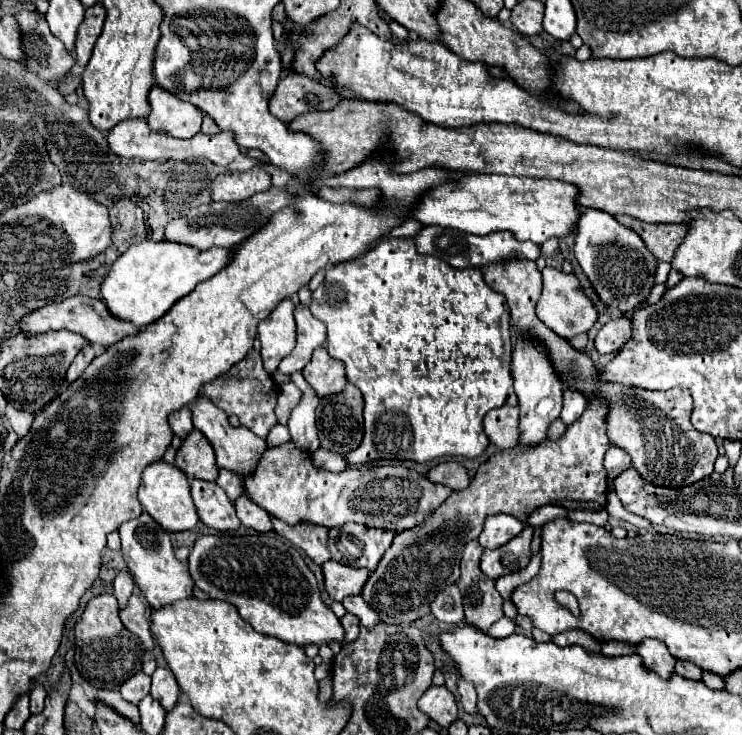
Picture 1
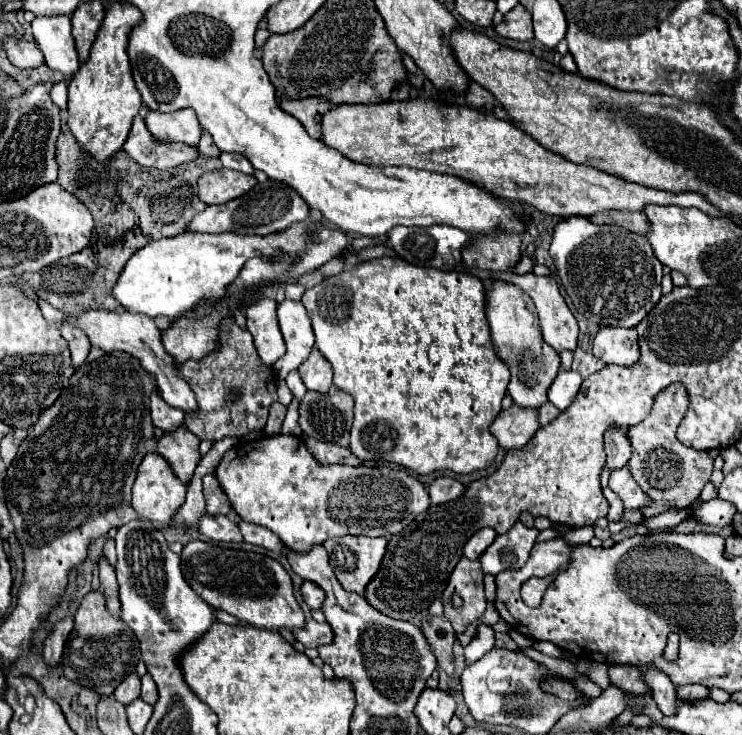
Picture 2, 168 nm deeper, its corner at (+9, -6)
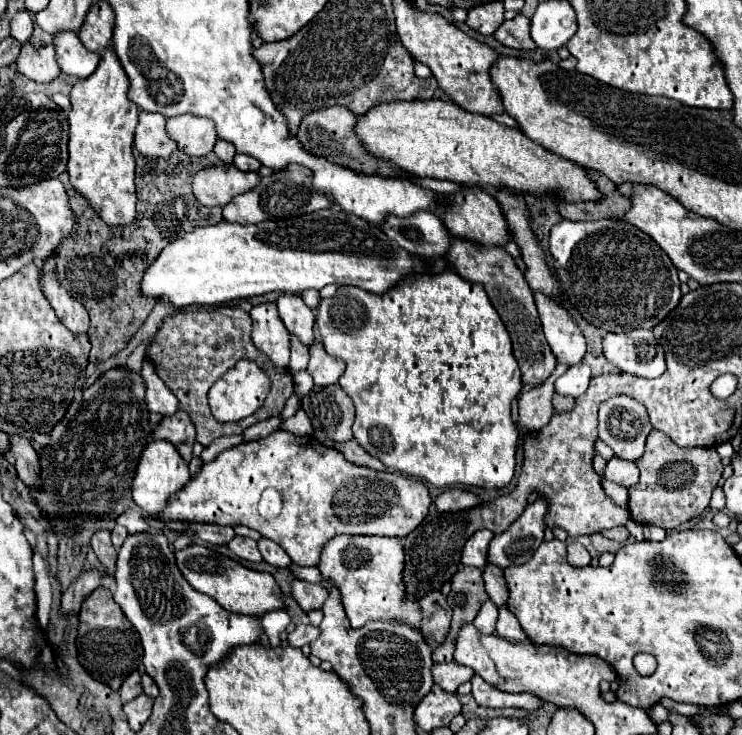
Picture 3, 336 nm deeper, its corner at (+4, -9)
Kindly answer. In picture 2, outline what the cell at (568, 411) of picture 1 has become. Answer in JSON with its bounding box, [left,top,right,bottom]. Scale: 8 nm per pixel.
[548,370,582,410]

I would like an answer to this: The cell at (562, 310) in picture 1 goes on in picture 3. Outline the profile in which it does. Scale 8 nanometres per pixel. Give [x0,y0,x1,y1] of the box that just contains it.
[535,291,585,365]

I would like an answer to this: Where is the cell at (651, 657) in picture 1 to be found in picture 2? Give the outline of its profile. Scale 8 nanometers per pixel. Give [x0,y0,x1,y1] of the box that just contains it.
[640,668,676,716]

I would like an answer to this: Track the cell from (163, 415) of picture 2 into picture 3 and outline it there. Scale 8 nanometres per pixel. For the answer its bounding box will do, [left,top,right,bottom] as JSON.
[141,363,179,417]

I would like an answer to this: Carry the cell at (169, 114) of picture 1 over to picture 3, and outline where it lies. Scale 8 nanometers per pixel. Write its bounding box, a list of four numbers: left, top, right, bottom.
[165,113,217,157]

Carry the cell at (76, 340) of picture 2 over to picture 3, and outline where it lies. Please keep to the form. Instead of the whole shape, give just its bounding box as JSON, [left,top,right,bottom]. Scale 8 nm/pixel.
[43,259,89,335]

